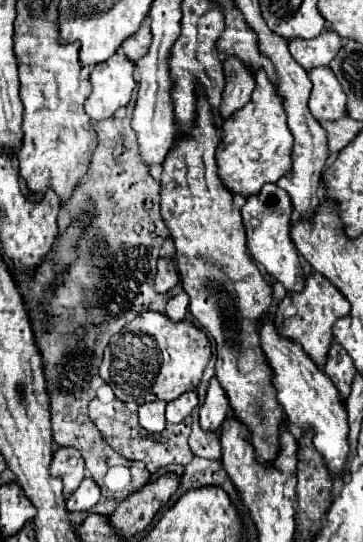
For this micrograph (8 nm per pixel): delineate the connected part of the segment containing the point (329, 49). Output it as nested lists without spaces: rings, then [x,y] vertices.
[[[323,30],[317,38],[311,40],[291,40],[289,52],[291,56],[305,68],[317,68],[317,66],[329,66],[329,62],[337,56],[341,48],[341,38],[337,38],[337,32]]]

